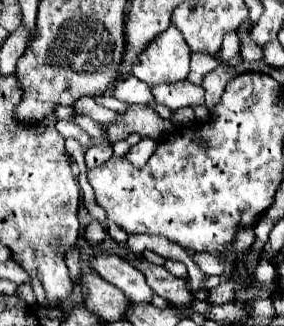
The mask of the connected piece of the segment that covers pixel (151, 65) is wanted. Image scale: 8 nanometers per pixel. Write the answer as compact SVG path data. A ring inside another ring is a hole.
M171 24L145 46L131 74L149 86L185 80L189 74L189 54L191 48L183 42L183 34Z

